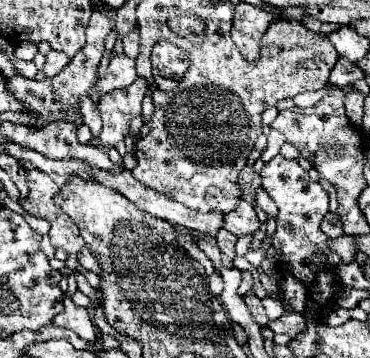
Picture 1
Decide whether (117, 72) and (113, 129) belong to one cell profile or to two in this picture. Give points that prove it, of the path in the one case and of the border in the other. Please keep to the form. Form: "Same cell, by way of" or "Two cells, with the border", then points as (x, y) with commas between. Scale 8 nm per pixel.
Two cells, with the border (101, 98), (103, 96), (106, 96), (107, 94), (117, 91), (118, 89), (125, 89), (126, 87), (129, 87), (137, 79), (137, 76)

